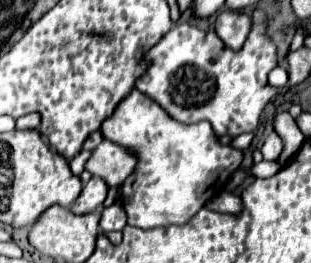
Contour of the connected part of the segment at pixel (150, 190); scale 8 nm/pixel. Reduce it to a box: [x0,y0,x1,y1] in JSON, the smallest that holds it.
[100,90,244,228]

